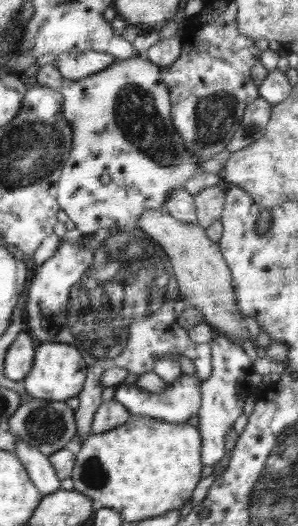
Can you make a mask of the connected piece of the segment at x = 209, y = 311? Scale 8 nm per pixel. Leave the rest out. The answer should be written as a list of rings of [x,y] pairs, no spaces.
[[[165,209],[144,211],[137,227],[145,231],[170,255],[179,298],[185,304],[200,311],[203,320],[213,327],[216,333],[230,335],[240,343],[242,339],[250,337],[251,333],[244,326],[244,319],[238,308],[233,273],[226,263],[221,247],[206,235],[206,228],[198,223],[183,223]]]

